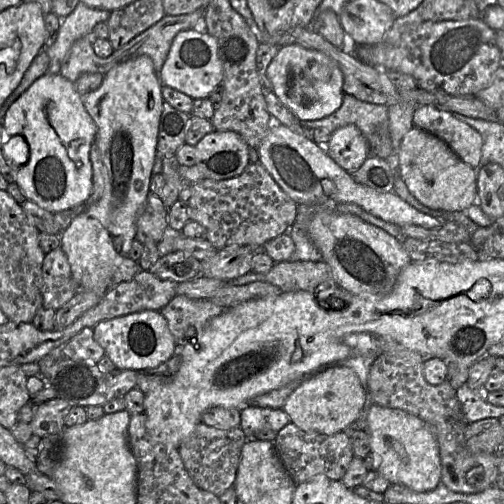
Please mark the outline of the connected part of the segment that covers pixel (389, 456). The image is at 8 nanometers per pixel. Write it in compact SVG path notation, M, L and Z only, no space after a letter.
M373 404L369 409L367 422L370 451L378 456L378 472L390 484L401 484L416 492L427 492L441 483L438 443L425 421L399 409Z

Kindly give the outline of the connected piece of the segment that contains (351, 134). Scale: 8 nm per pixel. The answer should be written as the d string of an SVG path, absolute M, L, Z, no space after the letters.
M353 124L333 131L325 150L338 166L350 173L359 169L370 156L367 138Z

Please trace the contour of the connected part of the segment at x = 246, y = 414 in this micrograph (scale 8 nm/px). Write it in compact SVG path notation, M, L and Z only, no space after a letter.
M247 405L240 411L240 428L250 440L256 431L276 431L278 432L285 425L290 423L290 418L281 409Z

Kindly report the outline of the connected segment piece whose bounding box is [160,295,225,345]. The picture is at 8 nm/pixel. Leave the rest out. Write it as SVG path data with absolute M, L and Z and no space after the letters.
M176 295L160 310L168 328L179 343L187 343L225 309L209 299L191 299Z

